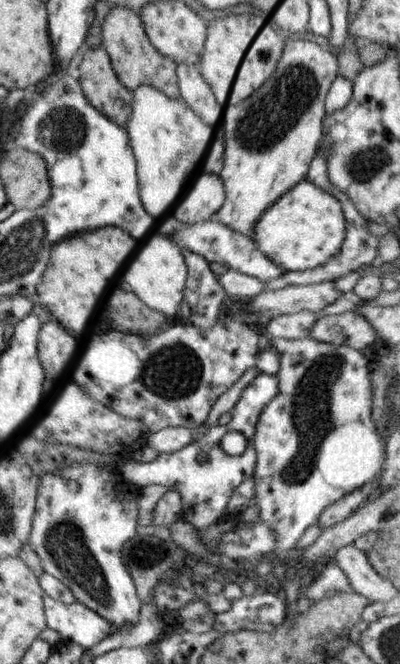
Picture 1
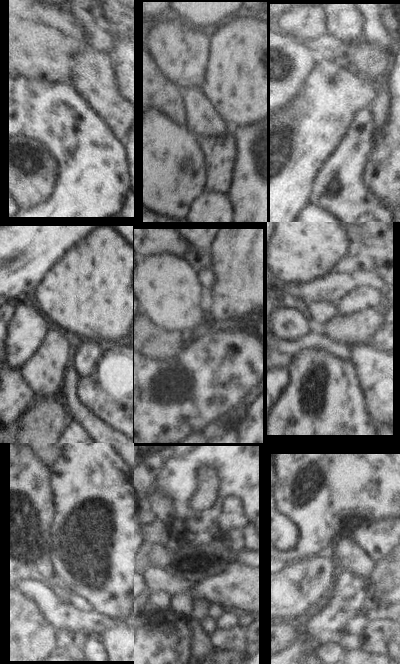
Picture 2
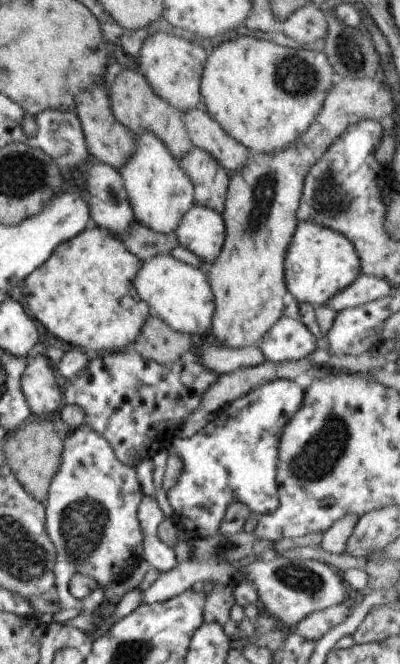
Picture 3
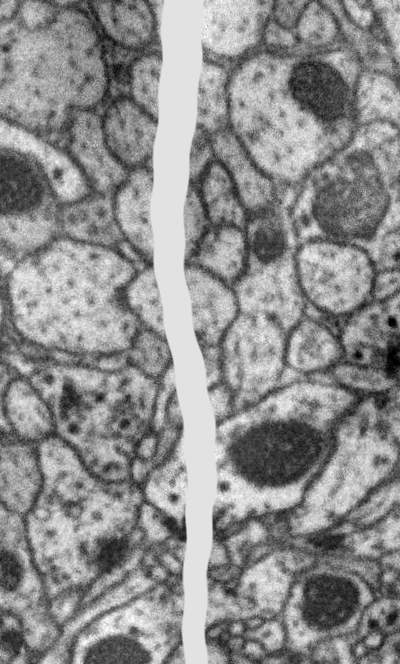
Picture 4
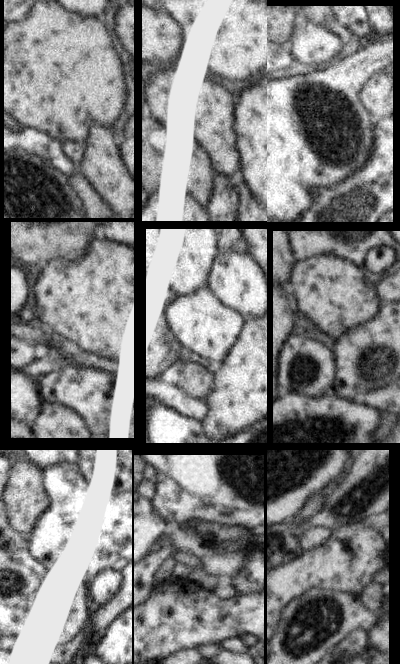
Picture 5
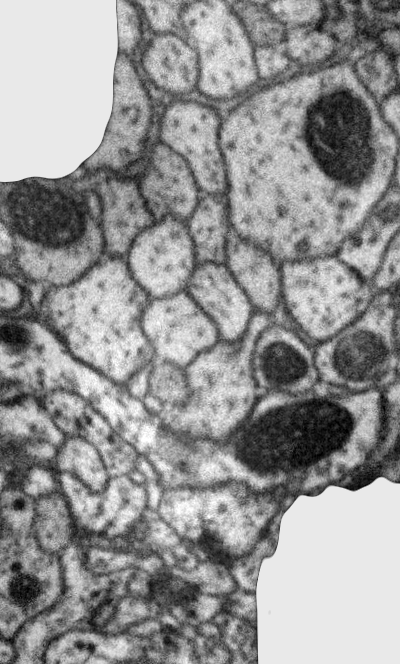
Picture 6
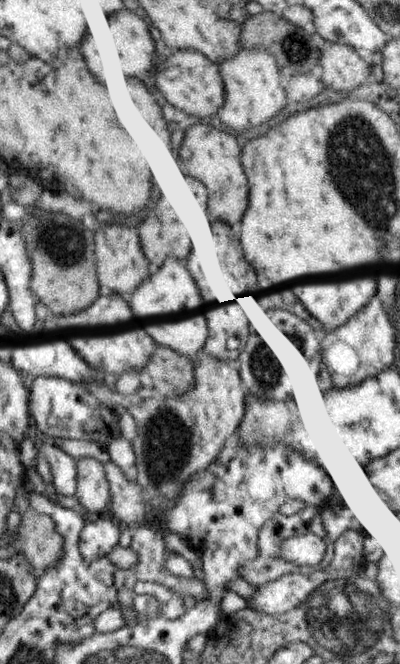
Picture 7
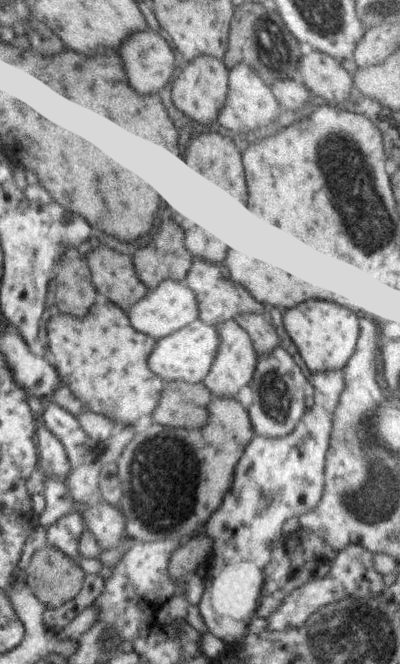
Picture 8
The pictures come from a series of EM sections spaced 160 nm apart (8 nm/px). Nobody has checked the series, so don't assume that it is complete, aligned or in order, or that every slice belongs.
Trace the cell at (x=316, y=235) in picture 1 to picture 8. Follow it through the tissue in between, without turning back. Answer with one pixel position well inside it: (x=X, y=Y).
(x=323, y=332)

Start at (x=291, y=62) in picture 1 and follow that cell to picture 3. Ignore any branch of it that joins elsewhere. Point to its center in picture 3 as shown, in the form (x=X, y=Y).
(x=247, y=280)

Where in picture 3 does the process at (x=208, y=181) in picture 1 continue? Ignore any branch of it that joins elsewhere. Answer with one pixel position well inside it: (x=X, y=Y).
(x=202, y=230)

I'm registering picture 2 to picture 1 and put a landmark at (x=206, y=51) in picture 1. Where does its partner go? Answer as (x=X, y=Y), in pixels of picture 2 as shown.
(x=204, y=47)

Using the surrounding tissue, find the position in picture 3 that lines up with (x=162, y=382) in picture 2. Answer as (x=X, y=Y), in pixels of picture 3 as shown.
(x=170, y=372)

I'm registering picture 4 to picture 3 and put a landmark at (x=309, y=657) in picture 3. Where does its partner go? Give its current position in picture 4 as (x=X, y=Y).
(x=323, y=657)

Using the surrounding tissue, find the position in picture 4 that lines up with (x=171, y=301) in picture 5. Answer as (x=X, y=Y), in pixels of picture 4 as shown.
(x=135, y=291)

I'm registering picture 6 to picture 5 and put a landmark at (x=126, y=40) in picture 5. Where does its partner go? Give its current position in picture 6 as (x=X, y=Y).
(x=144, y=54)

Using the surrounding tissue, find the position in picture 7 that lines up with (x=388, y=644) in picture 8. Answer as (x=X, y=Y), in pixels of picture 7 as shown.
(x=374, y=627)

